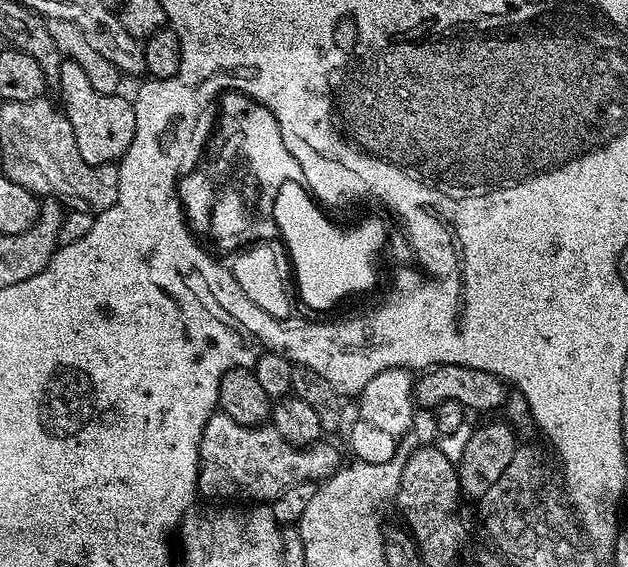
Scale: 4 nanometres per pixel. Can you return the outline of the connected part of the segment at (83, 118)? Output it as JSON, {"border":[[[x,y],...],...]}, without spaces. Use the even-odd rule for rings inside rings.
{"border":[[[62,60],[61,70],[55,80],[61,88],[61,97],[65,100],[63,112],[71,123],[71,131],[75,131],[75,147],[79,147],[79,155],[92,165],[111,165],[120,162],[121,156],[131,147],[131,139],[135,139],[135,111],[132,100],[117,93],[103,95],[91,87],[87,74],[79,63]]]}

